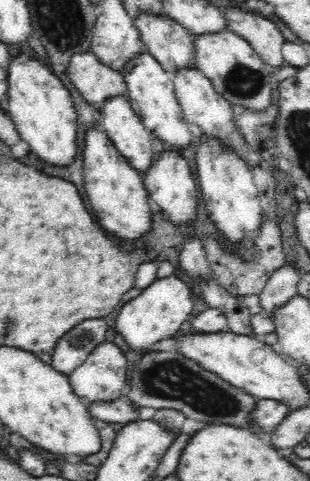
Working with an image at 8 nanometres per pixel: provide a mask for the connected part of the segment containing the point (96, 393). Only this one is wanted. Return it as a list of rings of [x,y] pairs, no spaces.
[[[104,339],[71,375],[69,381],[85,401],[121,397],[127,376],[127,355],[115,343]]]

